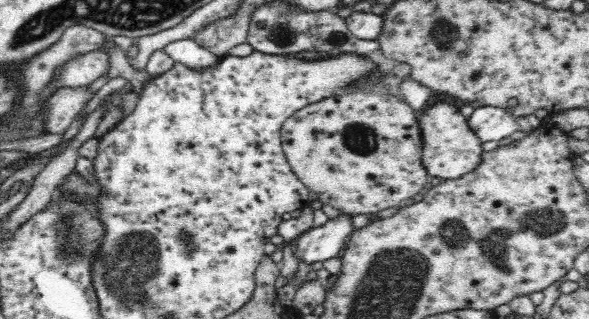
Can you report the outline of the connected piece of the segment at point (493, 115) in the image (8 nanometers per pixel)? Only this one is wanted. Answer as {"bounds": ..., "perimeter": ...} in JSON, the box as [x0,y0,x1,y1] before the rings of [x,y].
{"bounds":[467,107,520,142],"perimeter":[[[498,107],[474,109],[467,121],[469,127],[482,142],[502,140],[502,138],[514,134],[516,130],[520,130],[518,123],[516,123],[516,117]]]}

